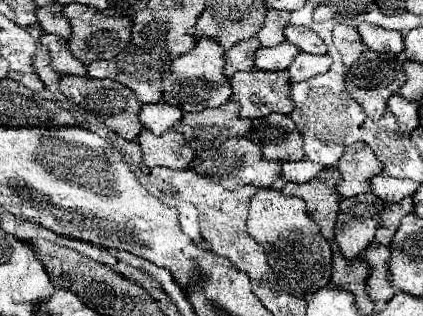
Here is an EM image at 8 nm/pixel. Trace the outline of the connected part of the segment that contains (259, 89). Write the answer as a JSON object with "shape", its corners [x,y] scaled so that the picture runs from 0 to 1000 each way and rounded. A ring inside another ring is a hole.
{"shape":[[[678,222],[565,228],[546,247],[546,278],[546,316],[570,329],[574,373],[622,373],[645,354],[683,361],[697,342],[688,323],[688,259]]]}

